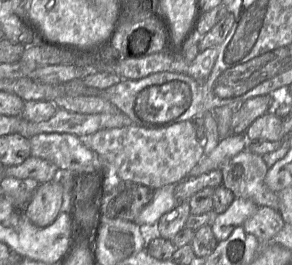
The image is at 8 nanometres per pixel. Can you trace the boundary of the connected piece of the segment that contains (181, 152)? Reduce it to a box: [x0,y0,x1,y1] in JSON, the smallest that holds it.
[79,120,205,190]

